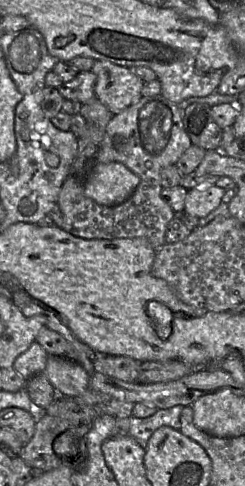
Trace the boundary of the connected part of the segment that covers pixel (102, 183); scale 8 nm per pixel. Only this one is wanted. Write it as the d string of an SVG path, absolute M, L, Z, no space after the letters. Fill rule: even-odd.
M119 162L91 164L83 180L87 197L103 206L116 206L128 199L140 178Z

